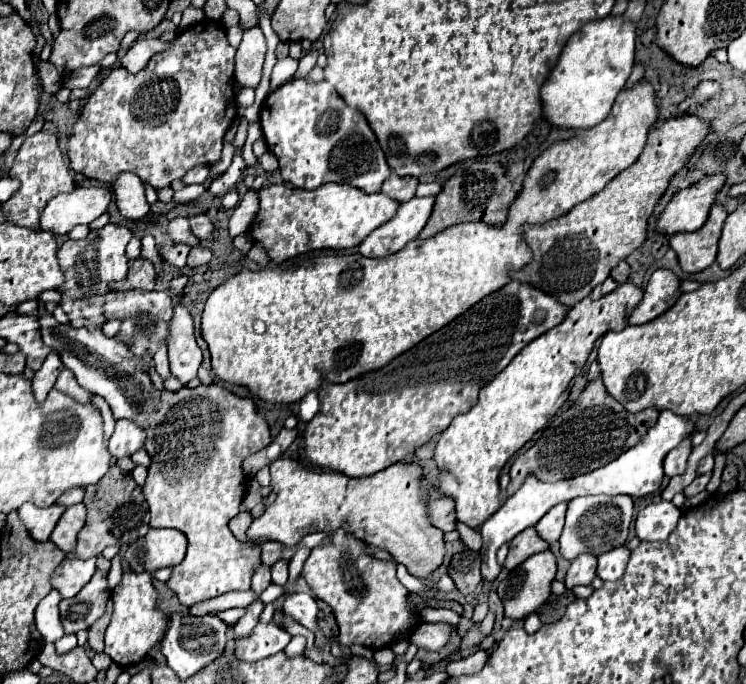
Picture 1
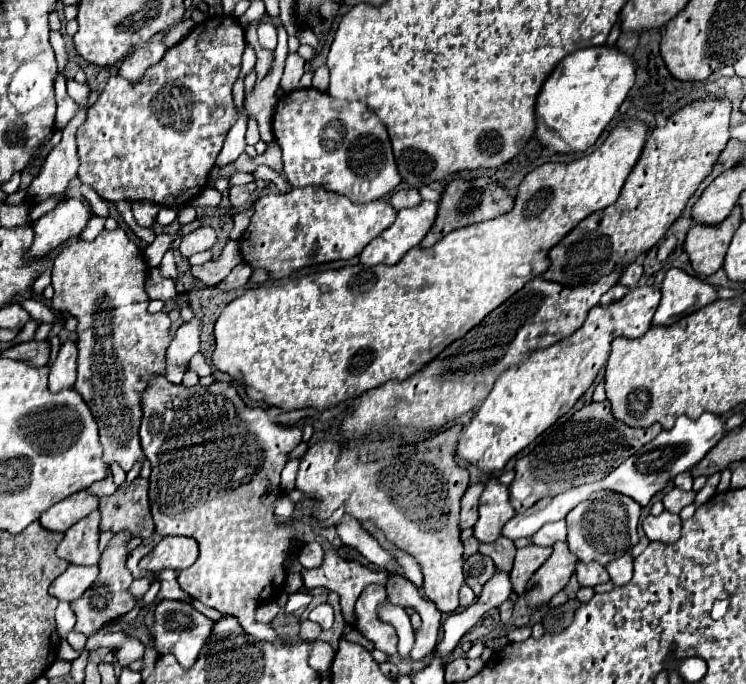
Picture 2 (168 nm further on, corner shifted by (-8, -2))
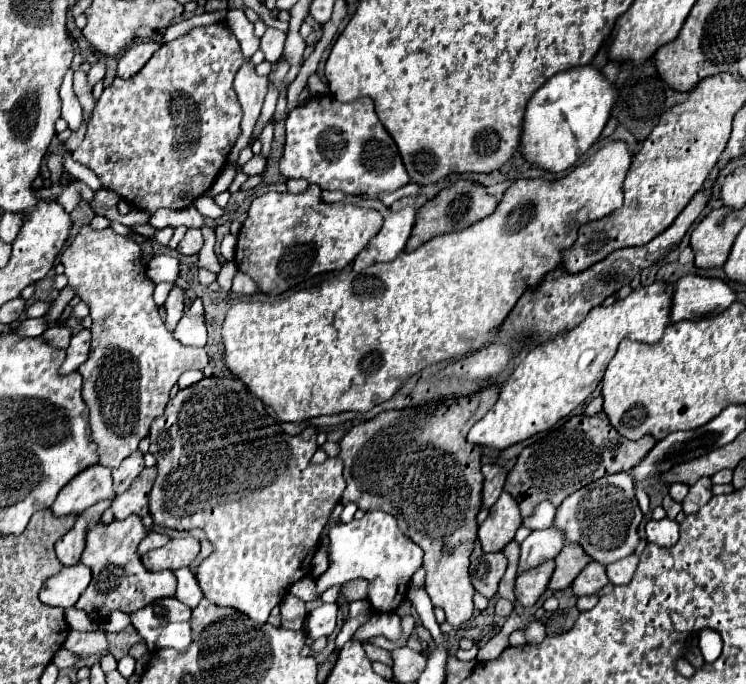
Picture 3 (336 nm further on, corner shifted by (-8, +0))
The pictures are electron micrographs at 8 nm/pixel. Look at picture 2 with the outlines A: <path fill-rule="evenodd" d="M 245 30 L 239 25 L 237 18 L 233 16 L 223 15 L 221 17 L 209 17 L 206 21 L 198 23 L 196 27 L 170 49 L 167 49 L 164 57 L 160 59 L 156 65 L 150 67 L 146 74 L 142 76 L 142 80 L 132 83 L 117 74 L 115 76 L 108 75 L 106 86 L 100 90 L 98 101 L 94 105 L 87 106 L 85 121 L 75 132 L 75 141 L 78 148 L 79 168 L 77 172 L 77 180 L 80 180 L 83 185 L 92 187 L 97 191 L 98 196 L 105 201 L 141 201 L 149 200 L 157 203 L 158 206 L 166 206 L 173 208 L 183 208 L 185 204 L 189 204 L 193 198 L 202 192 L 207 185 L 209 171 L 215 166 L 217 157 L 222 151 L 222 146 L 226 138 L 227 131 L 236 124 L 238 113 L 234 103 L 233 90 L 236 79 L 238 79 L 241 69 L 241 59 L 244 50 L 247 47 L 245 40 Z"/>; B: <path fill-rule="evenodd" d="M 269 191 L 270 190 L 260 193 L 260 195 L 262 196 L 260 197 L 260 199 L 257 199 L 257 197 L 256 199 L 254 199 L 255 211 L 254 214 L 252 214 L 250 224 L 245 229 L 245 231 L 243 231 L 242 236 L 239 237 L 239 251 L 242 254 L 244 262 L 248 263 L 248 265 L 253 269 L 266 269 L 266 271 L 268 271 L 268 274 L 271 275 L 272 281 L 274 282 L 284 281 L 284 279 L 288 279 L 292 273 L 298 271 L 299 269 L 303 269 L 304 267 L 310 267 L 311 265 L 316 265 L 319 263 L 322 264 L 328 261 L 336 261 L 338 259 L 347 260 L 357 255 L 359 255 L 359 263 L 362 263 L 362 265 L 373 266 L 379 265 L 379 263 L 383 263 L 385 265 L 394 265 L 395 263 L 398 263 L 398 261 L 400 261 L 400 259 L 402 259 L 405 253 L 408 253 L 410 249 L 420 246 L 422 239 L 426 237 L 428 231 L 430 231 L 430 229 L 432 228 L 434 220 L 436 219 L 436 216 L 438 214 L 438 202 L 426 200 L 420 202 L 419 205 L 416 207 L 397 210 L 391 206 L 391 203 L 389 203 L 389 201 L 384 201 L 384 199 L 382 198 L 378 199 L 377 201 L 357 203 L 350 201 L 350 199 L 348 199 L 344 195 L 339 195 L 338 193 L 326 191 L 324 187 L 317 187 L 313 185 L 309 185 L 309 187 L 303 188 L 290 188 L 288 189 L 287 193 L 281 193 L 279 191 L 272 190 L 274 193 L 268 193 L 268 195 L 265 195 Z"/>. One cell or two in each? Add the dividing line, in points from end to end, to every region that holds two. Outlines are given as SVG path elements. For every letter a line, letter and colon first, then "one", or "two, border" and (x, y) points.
A: one
B: two, border (397, 210), (393, 221), (359, 255)

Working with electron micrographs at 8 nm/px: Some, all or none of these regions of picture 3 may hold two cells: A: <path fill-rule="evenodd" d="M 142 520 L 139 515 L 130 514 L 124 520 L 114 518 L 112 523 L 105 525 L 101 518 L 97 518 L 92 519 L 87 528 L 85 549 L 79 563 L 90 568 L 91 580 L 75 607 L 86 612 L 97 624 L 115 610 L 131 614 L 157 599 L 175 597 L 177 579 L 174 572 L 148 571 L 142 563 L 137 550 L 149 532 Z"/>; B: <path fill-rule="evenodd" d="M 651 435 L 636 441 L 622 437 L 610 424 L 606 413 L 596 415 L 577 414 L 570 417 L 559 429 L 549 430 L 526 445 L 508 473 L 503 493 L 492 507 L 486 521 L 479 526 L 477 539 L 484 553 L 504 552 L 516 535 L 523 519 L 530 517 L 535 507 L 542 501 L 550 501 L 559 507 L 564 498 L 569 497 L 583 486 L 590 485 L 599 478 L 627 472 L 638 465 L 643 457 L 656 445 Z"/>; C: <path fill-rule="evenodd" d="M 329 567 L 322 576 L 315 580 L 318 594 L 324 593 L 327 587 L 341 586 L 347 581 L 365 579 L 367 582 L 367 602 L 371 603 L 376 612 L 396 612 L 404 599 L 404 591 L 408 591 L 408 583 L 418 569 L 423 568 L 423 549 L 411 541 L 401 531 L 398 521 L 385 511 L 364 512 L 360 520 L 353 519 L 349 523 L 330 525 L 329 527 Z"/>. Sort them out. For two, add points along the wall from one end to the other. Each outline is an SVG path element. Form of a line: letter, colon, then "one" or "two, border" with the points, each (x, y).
A: one
B: two, border (503, 492), (507, 492), (515, 500), (523, 518)
C: one

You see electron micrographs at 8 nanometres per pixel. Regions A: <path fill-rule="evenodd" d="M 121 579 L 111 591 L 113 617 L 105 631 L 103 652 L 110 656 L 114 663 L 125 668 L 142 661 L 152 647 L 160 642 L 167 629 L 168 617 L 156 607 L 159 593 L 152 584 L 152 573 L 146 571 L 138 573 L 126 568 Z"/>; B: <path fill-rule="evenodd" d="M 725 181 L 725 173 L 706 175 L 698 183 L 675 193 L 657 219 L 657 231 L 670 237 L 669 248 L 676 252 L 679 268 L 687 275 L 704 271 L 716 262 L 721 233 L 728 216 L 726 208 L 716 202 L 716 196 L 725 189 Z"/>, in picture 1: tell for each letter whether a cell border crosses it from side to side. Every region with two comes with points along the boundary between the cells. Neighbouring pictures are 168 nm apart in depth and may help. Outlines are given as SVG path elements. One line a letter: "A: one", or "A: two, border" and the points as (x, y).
A: one
B: two, border (715, 201), (711, 206), (707, 219), (701, 226), (695, 230), (675, 232), (669, 236)

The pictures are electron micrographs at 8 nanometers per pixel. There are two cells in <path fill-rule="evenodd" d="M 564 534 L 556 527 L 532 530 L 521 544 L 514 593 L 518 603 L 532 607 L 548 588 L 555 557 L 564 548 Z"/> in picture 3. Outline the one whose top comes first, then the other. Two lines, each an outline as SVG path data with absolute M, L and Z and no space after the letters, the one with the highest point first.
M554 526L548 529L532 530L521 544L517 575L526 573L545 561L555 560L564 545L564 534Z
M555 560L545 561L538 567L526 571L515 578L514 593L518 603L532 607L548 588L548 583L555 570Z

